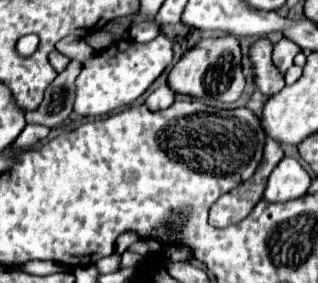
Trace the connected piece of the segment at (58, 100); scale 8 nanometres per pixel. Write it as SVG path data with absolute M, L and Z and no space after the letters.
M53 50L51 52L51 64L53 64L53 68L57 72L61 72L67 64L69 66L53 80L53 84L49 86L49 90L45 90L45 98L41 100L41 104L35 110L27 112L25 118L27 118L29 124L43 124L43 126L55 128L63 120L67 120L69 114L73 112L75 78L81 72L81 62L69 60L61 52Z

